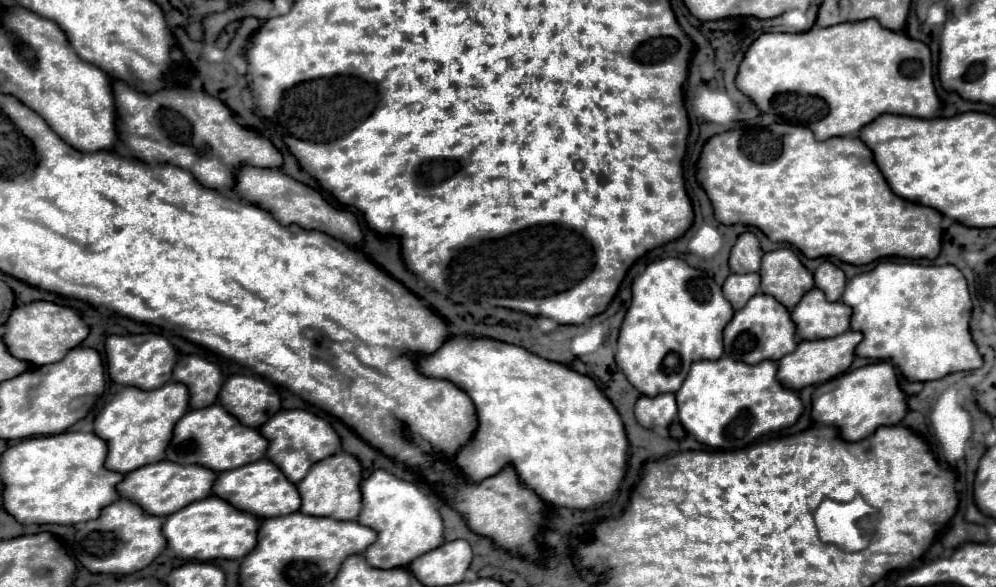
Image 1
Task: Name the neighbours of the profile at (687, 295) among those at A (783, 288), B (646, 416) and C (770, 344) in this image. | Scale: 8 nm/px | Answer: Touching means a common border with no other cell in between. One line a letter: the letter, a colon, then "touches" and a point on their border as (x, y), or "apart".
A: apart
B: touches (657, 395)
C: touches (721, 332)

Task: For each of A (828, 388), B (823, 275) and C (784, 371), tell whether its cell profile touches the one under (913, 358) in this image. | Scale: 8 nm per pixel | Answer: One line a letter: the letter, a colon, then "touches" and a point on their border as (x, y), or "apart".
A: touches (888, 363)
B: touches (844, 290)
C: touches (859, 341)

